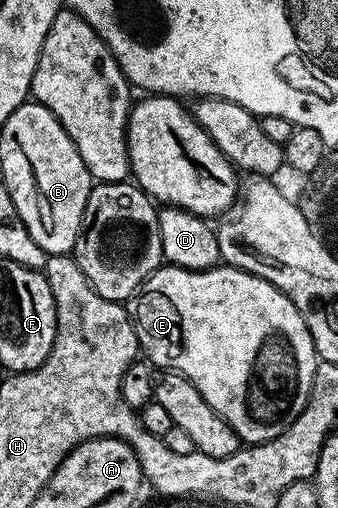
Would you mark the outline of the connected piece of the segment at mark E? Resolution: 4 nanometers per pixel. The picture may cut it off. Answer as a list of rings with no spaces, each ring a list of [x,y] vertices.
[[[162,264],[144,282],[132,299],[131,317],[133,327],[137,329],[137,340],[144,357],[154,367],[160,368],[162,366],[160,368],[162,371],[182,374],[184,378],[191,380],[191,384],[195,384],[195,388],[199,388],[203,400],[207,400],[207,404],[211,404],[211,408],[215,408],[215,412],[219,412],[219,416],[223,416],[223,420],[227,420],[227,424],[231,424],[231,428],[237,433],[237,437],[242,443],[256,444],[279,436],[297,419],[299,412],[303,412],[309,399],[319,359],[317,350],[313,347],[313,337],[299,312],[299,308],[295,308],[295,304],[291,304],[291,300],[278,286],[273,286],[267,280],[263,280],[251,272],[224,264],[215,265],[210,270],[188,270],[182,266]]]

